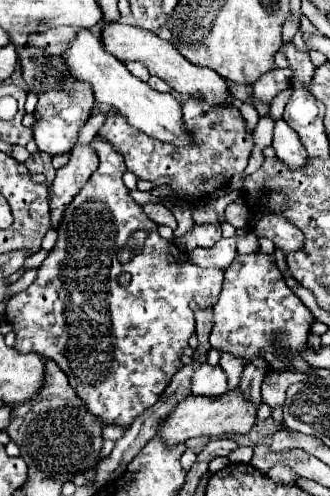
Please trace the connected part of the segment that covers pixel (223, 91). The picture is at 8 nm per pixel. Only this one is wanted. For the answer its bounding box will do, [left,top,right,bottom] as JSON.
[100,23,228,103]

